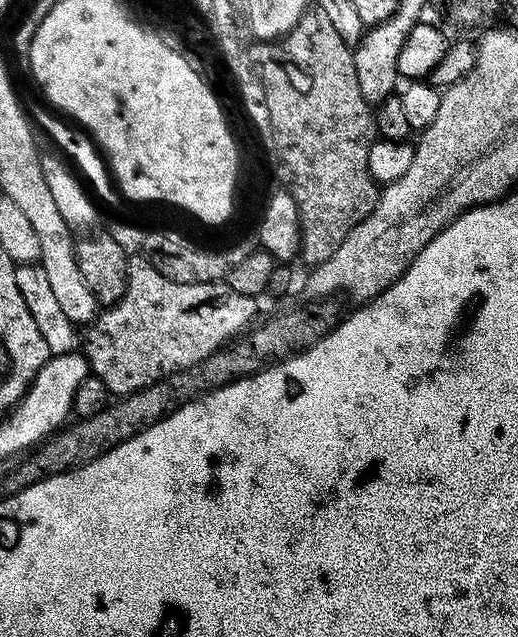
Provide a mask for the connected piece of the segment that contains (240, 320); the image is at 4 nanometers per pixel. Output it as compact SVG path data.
M131 255L126 262L126 289L120 302L103 307L97 317L90 321L80 348L90 364L92 375L104 382L111 397L121 398L150 384L157 384L167 376L184 372L188 366L196 366L196 362L208 358L219 348L231 343L235 337L251 327L250 319L254 316L254 304L255 297L236 294L236 290L229 288L225 282L172 282L164 278L160 270L152 267L145 256Z

